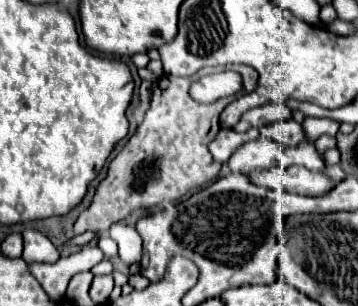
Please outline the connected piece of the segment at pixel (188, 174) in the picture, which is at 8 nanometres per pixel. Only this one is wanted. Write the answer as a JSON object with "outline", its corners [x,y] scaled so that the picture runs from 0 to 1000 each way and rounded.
{"outline":[[[464,242],[430,275],[419,359],[402,373],[380,438],[307,529],[302,575],[274,601],[257,667],[207,725],[212,765],[302,758],[318,725],[358,712],[363,693],[425,680],[453,660],[497,660],[609,575],[615,529],[598,529],[581,471],[615,425],[609,386],[620,359],[659,327],[659,314],[615,320],[598,340],[559,340],[525,301],[536,268],[542,255]]]}

